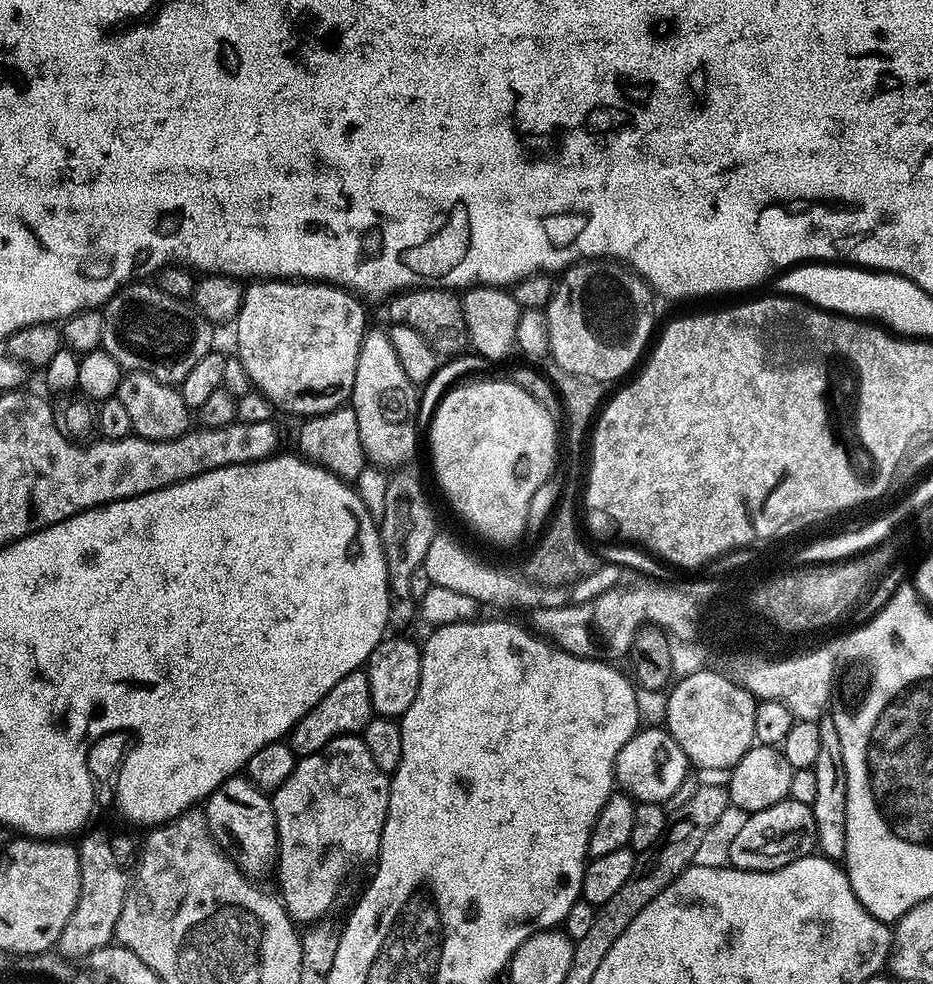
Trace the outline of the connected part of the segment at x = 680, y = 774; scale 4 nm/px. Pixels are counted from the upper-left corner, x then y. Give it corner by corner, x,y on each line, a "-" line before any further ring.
644,726
632,735
622,750
618,750
615,767
615,783
633,800
642,804
664,804
671,801
672,795
685,785
684,779
688,776
690,762
682,746
674,742
667,730
660,726

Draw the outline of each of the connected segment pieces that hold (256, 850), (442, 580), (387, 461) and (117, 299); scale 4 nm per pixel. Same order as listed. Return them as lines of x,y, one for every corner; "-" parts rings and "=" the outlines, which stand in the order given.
237,774
222,782
203,801
202,811
213,840
220,851
235,862
236,867
249,878
260,878
271,873
278,859
278,834
276,819
271,799
260,789
253,786
252,781
=
438,534
430,542
430,550
426,550
423,565
426,578
430,578
432,587
441,593
453,592
456,596
465,596
476,604
489,604
492,608
557,608
570,603
568,588
551,588
541,584
533,584
527,578
519,580
492,564
483,564
476,556
471,556
456,540
444,534
=
371,329
364,335
358,365
355,366
350,407
358,418
358,434
362,438
362,450
369,465
389,470
406,463
415,454
418,388
403,373
385,331
=
152,282
125,284
120,291
115,292
108,299
107,304
103,305
102,348
110,354
110,358
114,358
114,362
118,362
118,366
124,372
150,374
150,378
158,378
158,382
178,386
186,378
186,374
190,374
190,369
201,358
206,358
208,352
213,351
212,331
214,328
191,303
178,297
171,297
155,283
148,283

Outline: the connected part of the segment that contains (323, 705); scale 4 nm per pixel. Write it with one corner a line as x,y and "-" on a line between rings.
357,670
346,674
322,702
312,707
303,718
292,727
292,731
286,737
286,743
297,757
309,756
318,750
322,750
335,738
335,736
350,736
363,733
364,727
373,718
372,699
370,698
370,684
368,673

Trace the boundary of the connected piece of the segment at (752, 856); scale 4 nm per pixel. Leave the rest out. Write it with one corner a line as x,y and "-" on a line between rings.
791,798
778,802
766,810
758,810
732,836
728,844
727,863
734,868
751,872
769,872
797,860
799,856
811,856
817,851
816,827
811,804
794,802

